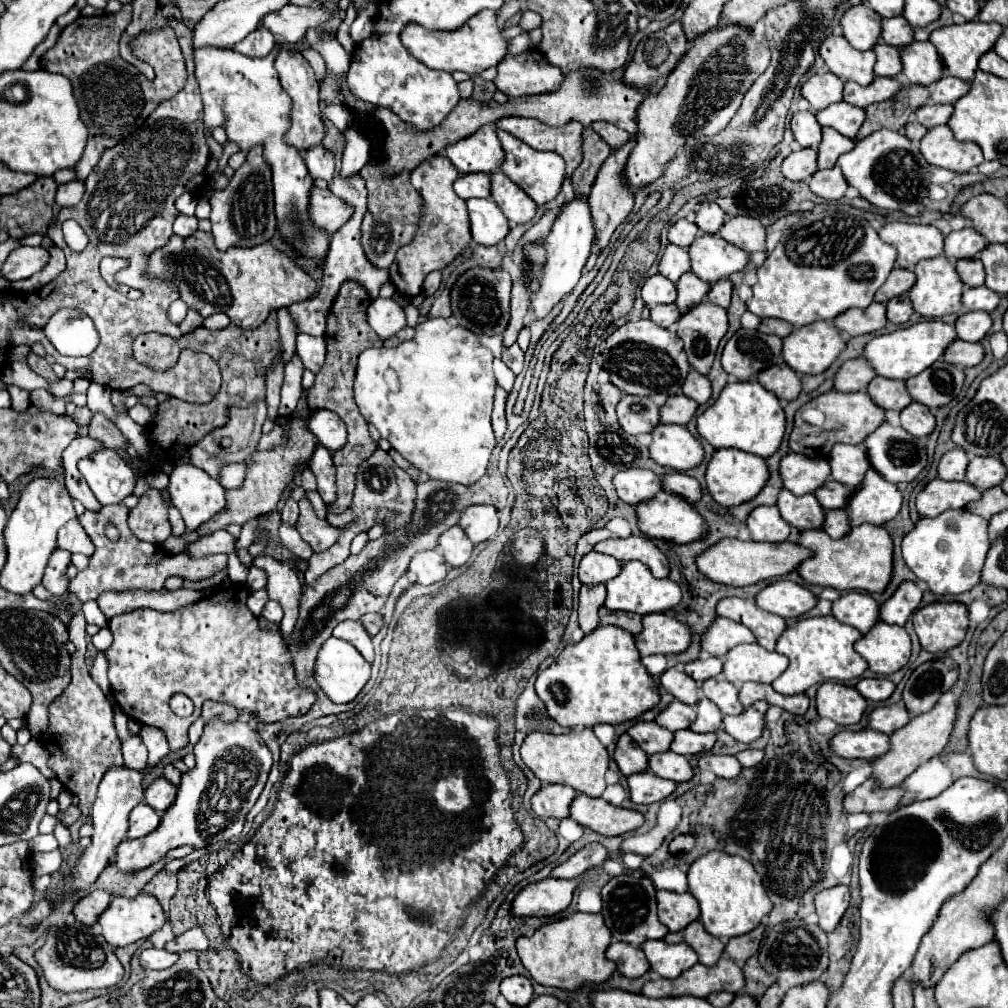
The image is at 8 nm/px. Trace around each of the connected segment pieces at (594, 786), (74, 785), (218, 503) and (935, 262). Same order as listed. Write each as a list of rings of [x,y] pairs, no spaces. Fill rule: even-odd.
[[[592,728],[570,730],[568,734],[548,734],[548,732],[532,732],[524,738],[520,748],[524,764],[534,772],[534,776],[544,784],[568,784],[576,792],[584,792],[588,796],[602,796],[606,782],[604,774],[608,770],[608,752],[602,742],[594,736]]]
[[[78,610],[68,624],[69,641],[74,642],[76,652],[72,654],[72,680],[68,688],[50,704],[50,724],[40,737],[42,745],[50,752],[50,768],[56,772],[58,780],[78,796],[78,806],[84,816],[90,814],[92,802],[96,798],[96,788],[102,780],[102,774],[116,764],[122,762],[120,740],[114,728],[114,710],[112,700],[98,688],[98,684],[90,678],[85,662],[87,651],[87,633],[84,612]]]
[[[180,464],[178,470],[170,474],[168,492],[188,530],[196,530],[208,522],[224,508],[226,500],[222,484],[192,464]]]
[[[946,256],[922,260],[920,264],[916,264],[914,272],[916,272],[916,284],[908,292],[910,302],[914,306],[914,312],[918,312],[924,318],[938,318],[938,316],[954,314],[954,312],[962,310],[960,298],[962,298],[964,282],[960,280],[960,276],[956,274],[954,264]]]

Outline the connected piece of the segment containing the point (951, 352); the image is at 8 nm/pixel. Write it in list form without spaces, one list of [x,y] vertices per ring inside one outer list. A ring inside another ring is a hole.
[[[954,340],[954,344],[950,344],[950,348],[946,348],[944,360],[950,364],[960,364],[960,366],[976,366],[984,356],[984,348],[974,342],[966,342],[966,340]]]

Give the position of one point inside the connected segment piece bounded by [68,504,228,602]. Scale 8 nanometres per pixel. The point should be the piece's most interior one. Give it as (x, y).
(128, 564)

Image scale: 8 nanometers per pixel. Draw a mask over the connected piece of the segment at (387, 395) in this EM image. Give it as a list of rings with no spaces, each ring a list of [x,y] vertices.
[[[430,318],[424,320],[416,326],[416,336],[412,340],[406,340],[394,348],[368,348],[358,356],[358,368],[356,368],[356,382],[354,382],[354,398],[356,404],[360,408],[360,414],[366,418],[366,422],[374,424],[382,438],[386,438],[392,448],[396,448],[410,464],[414,464],[418,470],[426,472],[430,478],[434,480],[446,480],[446,482],[456,482],[456,484],[474,484],[478,482],[488,466],[490,454],[496,446],[496,436],[492,432],[492,424],[490,424],[490,414],[492,414],[492,400],[494,400],[494,388],[496,388],[496,378],[492,372],[492,352],[484,346],[480,346],[478,336],[462,326],[454,326],[450,324],[448,318]]]

